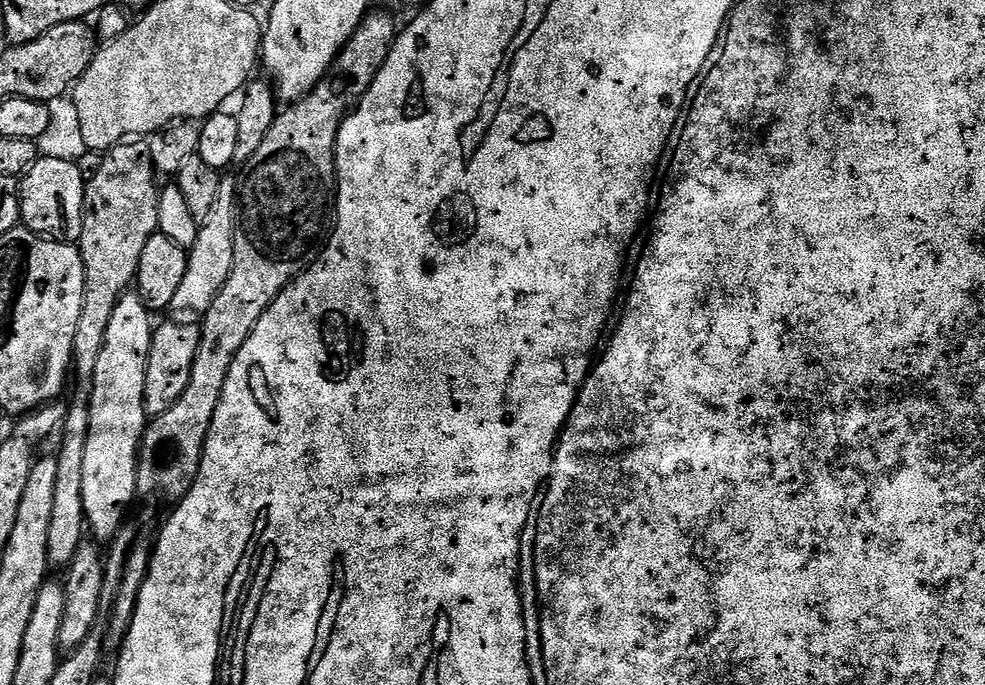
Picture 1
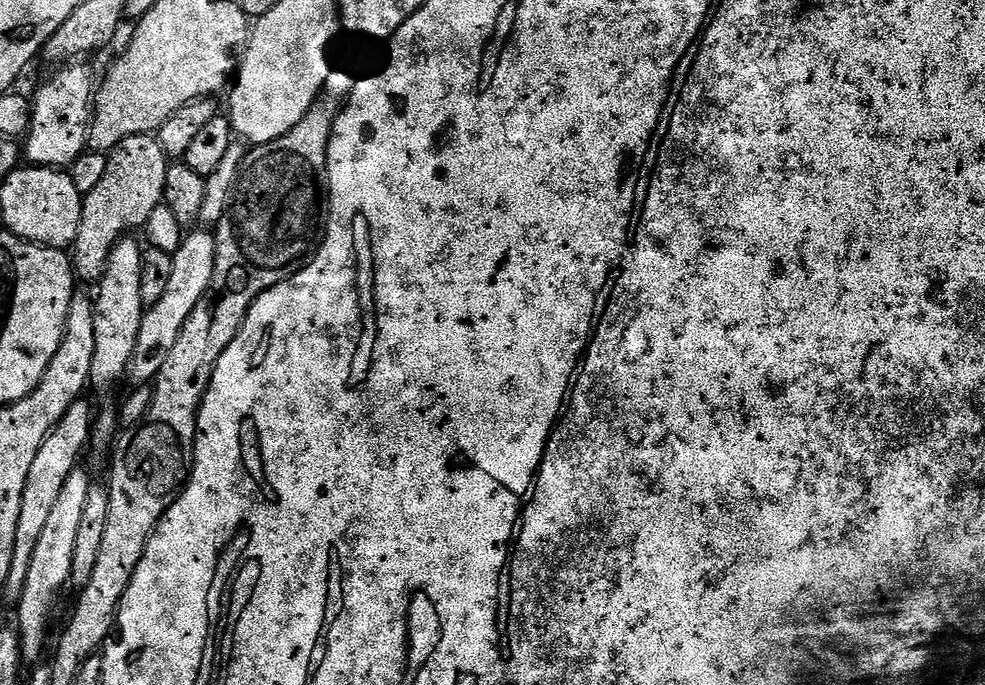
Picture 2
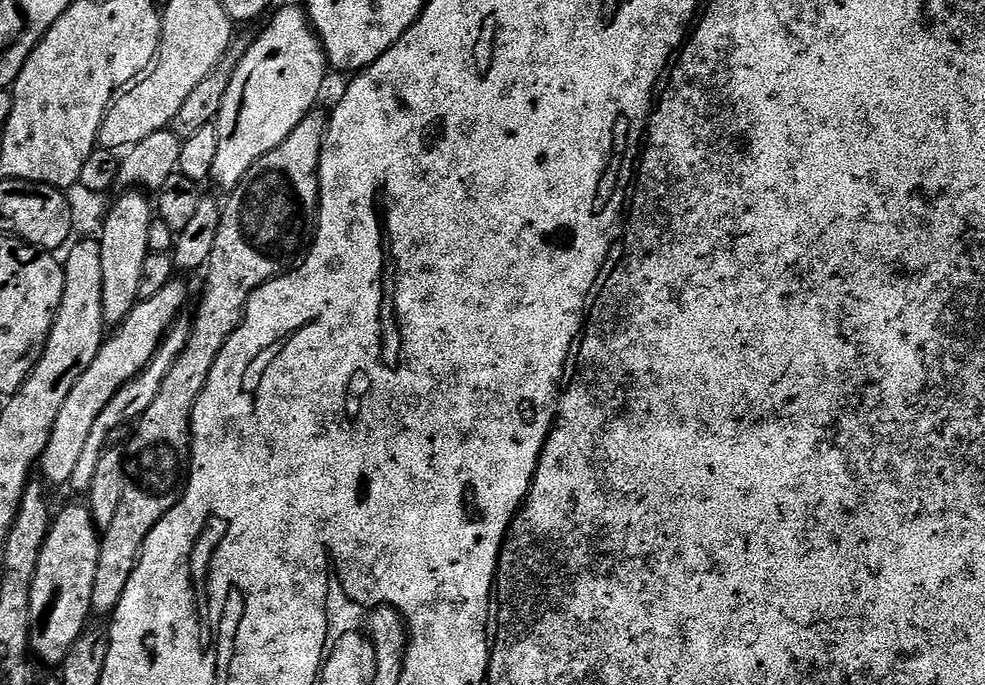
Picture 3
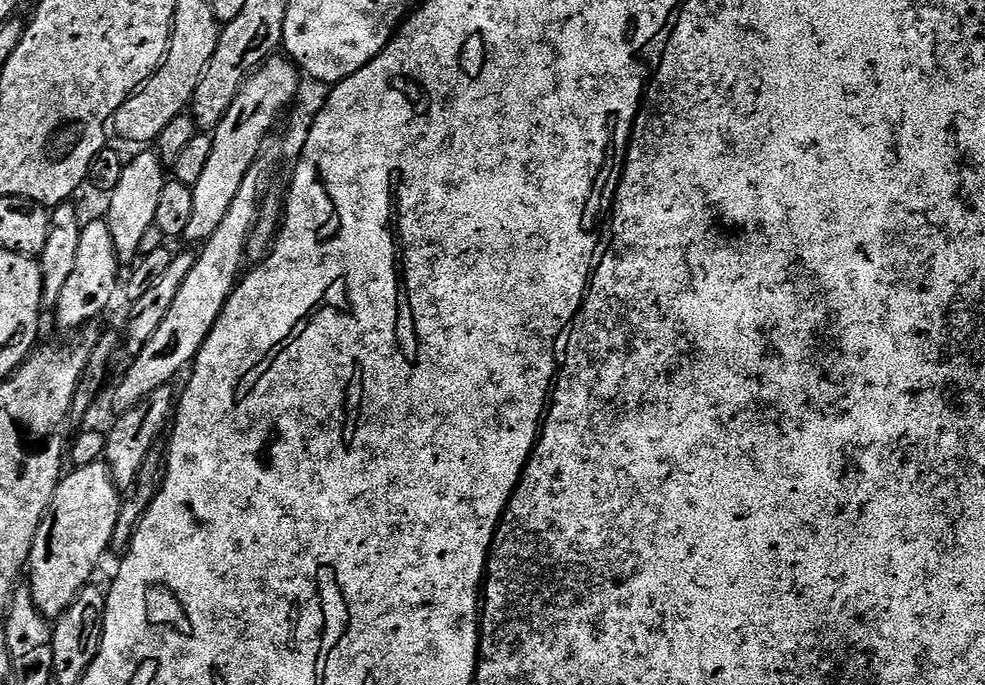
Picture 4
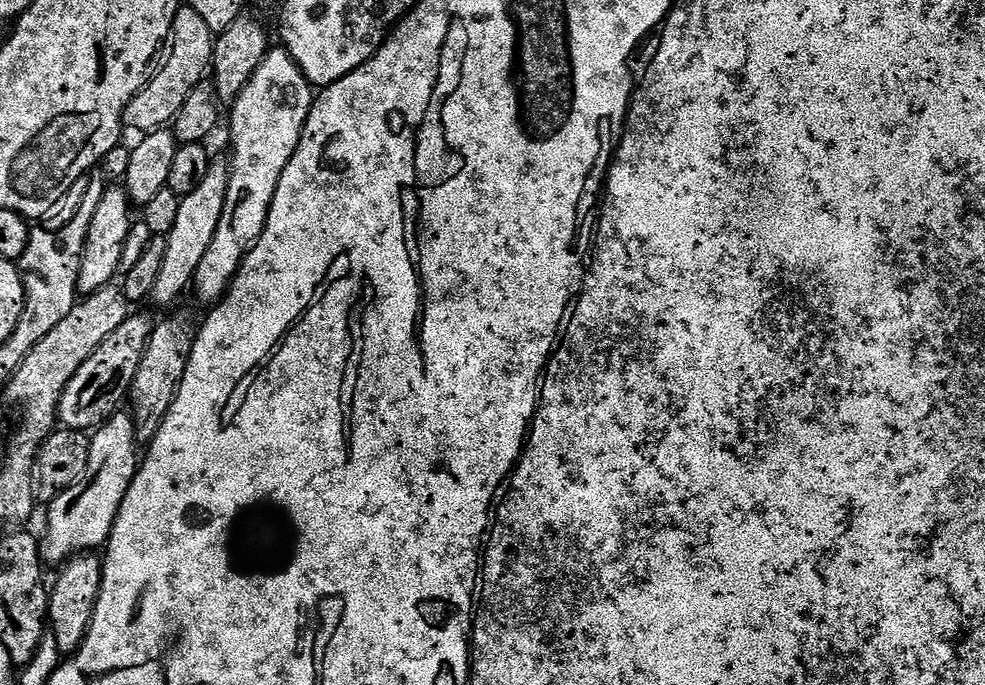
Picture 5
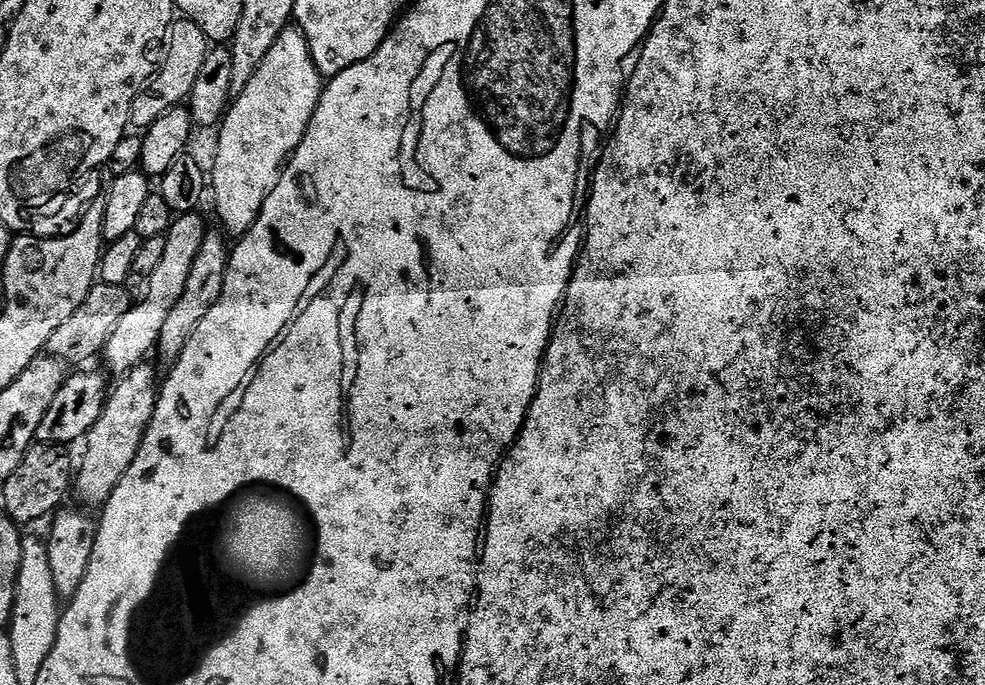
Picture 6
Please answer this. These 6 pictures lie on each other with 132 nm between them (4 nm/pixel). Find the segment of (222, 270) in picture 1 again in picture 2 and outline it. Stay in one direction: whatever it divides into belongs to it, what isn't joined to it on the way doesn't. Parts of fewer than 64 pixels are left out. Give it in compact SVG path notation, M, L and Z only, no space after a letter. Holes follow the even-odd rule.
M208 230L189 231L185 235L184 241L178 246L178 250L172 253L172 261L174 262L174 271L170 274L170 283L166 286L166 294L162 294L162 298L158 302L154 302L145 311L142 318L142 326L138 334L136 357L132 360L132 367L130 369L131 379L136 379L135 383L140 386L155 381L156 375L162 370L162 366L166 366L166 358L170 358L170 350L174 350L174 345L178 343L178 334L182 334L182 326L186 326L190 314L194 314L194 306L198 306L198 302L202 302L202 298L208 292L208 289L212 287L214 266L216 265L215 235Z

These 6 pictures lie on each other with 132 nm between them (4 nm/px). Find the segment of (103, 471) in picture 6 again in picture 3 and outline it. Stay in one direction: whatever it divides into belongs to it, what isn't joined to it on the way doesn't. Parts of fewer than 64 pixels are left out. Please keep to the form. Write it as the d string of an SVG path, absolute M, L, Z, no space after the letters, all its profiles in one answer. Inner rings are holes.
M83 503L68 504L61 512L57 511L46 534L42 554L38 554L38 566L34 570L34 586L30 586L30 630L28 643L33 657L44 664L59 666L63 664L70 646L89 627L88 616L93 615L94 574L98 574L98 554L100 553L101 533L92 520L90 510Z

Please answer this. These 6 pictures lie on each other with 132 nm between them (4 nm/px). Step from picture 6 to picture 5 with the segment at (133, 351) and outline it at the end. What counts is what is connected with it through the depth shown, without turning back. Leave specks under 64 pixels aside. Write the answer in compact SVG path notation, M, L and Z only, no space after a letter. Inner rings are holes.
M213 159L206 170L206 178L191 194L186 194L178 206L178 218L174 230L168 235L166 258L162 258L162 274L154 282L151 299L160 304L172 304L184 291L189 291L192 276L198 270L198 262L206 255L214 230L218 230L218 218L222 218L222 206L226 206L226 186L228 185L228 164Z

